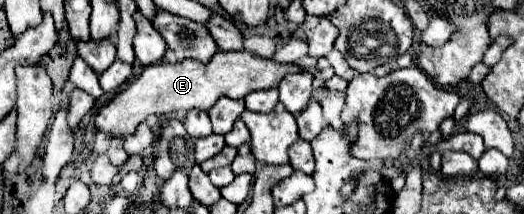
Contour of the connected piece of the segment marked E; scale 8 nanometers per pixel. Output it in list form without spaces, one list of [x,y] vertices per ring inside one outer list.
[[[218,50],[206,64],[196,60],[184,60],[176,64],[158,62],[146,66],[140,78],[136,78],[128,88],[118,92],[96,116],[96,130],[110,136],[128,136],[132,130],[146,120],[146,116],[188,112],[192,108],[210,110],[220,96],[244,98],[254,90],[276,88],[280,80],[290,72],[302,72],[302,66],[280,64],[272,58],[260,58],[250,52],[222,52]]]

